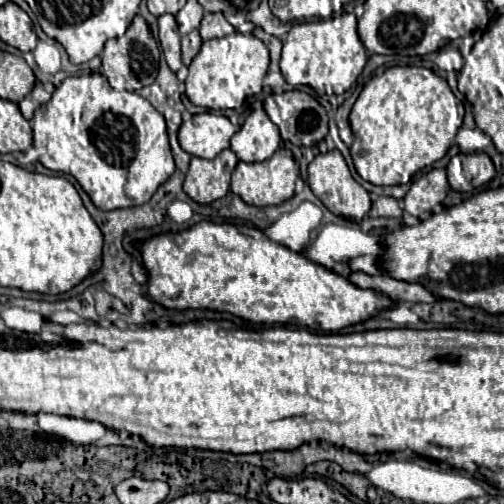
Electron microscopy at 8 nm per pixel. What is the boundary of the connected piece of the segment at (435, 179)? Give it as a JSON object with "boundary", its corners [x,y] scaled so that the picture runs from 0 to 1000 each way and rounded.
{"boundary":[[[857,335],[853,343],[825,355],[813,371],[813,379],[802,391],[802,419],[817,431],[829,431],[841,419],[853,419],[861,407],[877,403],[889,379],[885,363],[885,339],[881,335]]]}

